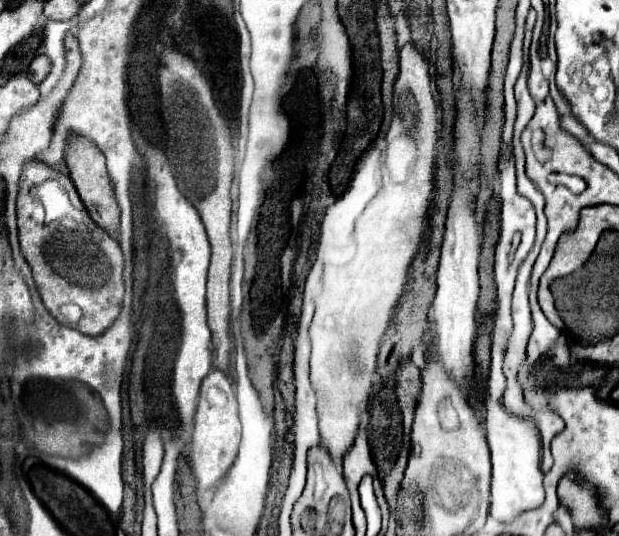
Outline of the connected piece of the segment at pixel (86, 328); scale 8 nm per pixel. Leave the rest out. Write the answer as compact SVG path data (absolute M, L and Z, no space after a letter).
M40 160L26 162L18 184L18 238L20 252L32 268L32 276L46 310L64 326L72 326L82 334L102 334L114 318L120 314L124 282L122 282L122 250L118 242L88 216L78 202L78 218L66 218L62 222L44 224L40 220L40 208L30 198L30 188L46 180L60 180L62 174L54 172Z

